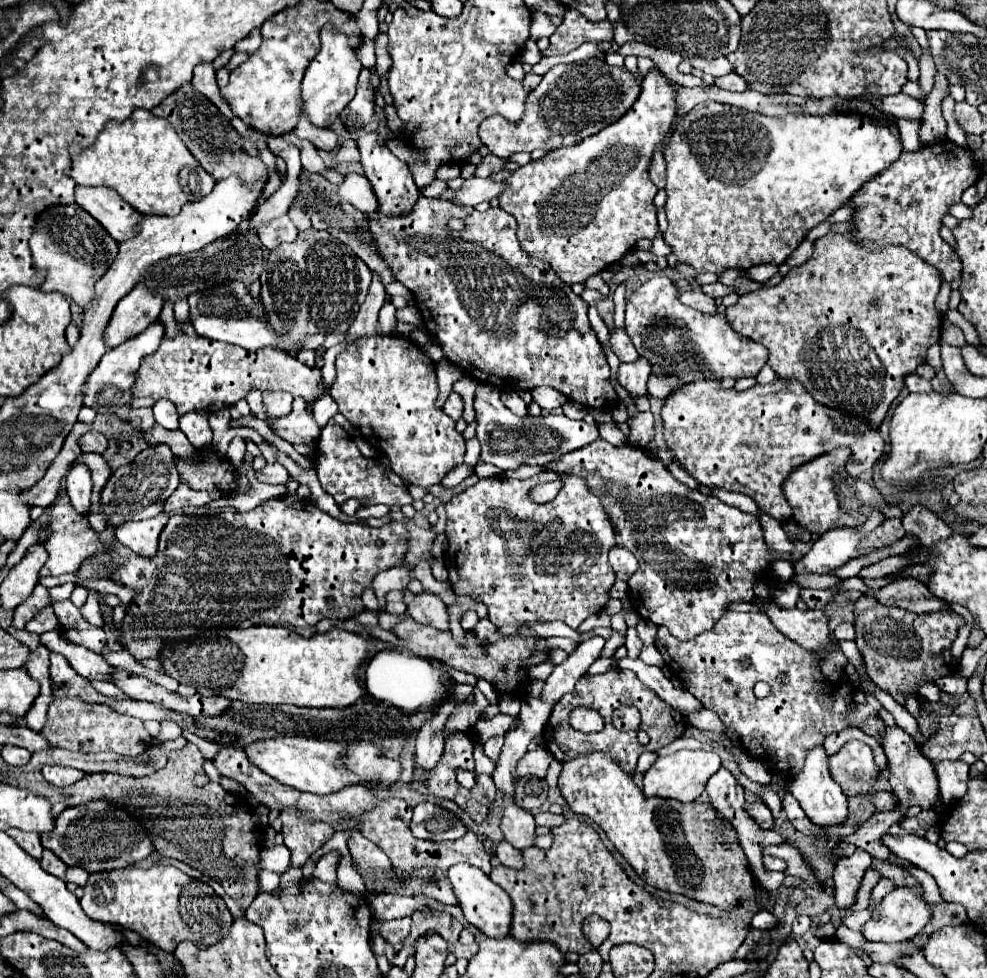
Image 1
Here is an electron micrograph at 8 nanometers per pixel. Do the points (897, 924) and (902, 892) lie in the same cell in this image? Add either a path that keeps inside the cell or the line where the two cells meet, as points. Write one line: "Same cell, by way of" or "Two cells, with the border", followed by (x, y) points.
Same cell, by way of (895, 914)

